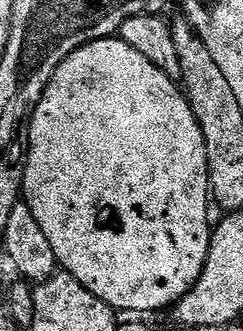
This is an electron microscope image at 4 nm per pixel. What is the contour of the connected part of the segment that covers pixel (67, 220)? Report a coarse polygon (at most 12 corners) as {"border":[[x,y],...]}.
{"border":[[120,36],[55,71],[23,203],[129,315],[197,284],[209,160]]}

